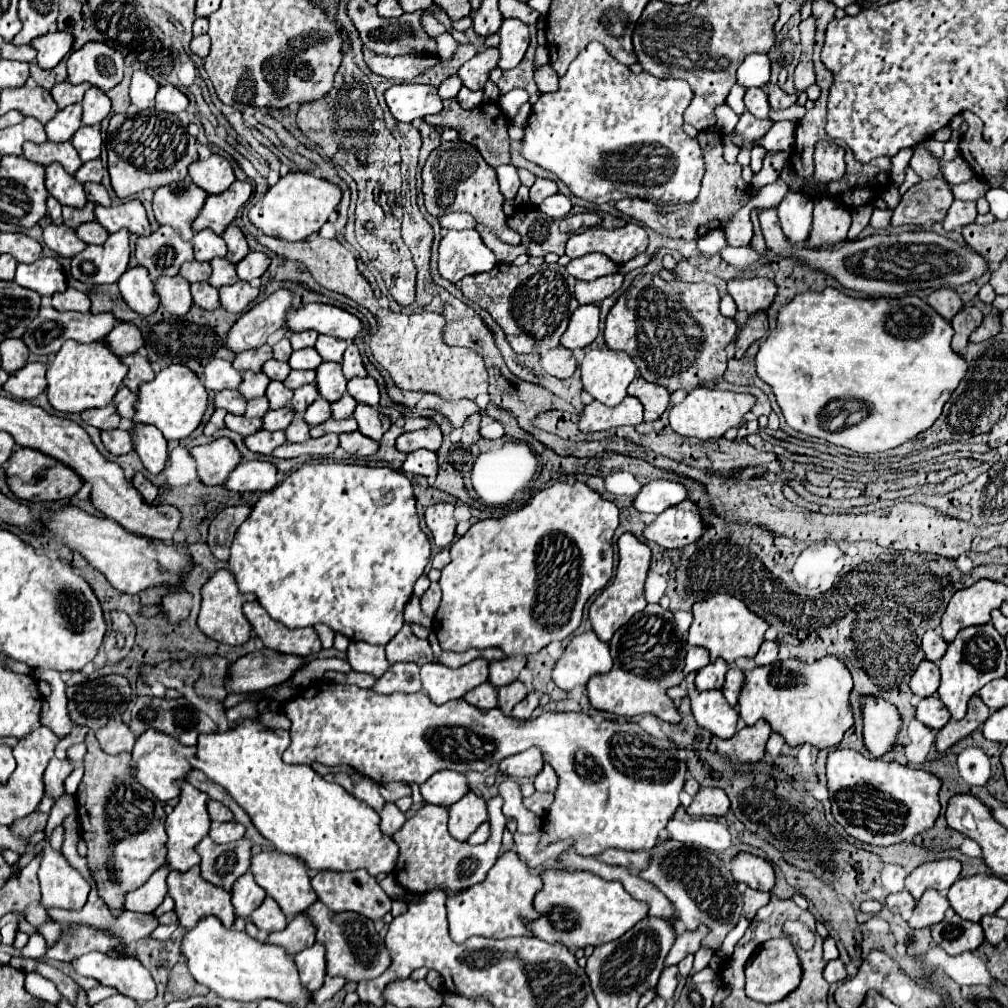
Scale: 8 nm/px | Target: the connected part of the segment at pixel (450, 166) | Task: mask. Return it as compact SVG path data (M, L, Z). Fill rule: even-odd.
M456 139L436 147L422 167L422 193L424 207L430 215L440 217L450 211L466 211L476 219L476 223L492 229L504 243L520 245L520 235L506 225L506 215L502 211L504 197L498 189L496 171L480 157L472 145Z

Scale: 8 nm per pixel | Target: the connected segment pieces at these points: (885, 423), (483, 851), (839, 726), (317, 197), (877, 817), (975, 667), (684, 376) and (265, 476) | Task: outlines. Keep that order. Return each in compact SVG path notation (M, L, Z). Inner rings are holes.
M826 287L822 293L800 293L788 305L784 305L780 309L776 329L760 343L760 351L754 359L754 365L756 365L756 375L772 387L776 401L782 409L782 415L792 429L806 433L810 437L818 437L818 439L824 439L828 443L852 449L856 453L878 453L878 451L894 449L894 447L914 439L918 433L926 431L932 425L932 421L936 421L940 417L944 403L950 399L952 391L958 387L958 383L964 379L964 375L968 371L966 359L952 351L950 339L952 339L952 325L946 319L942 319L938 313L934 313L934 309L930 305L926 305L916 295L908 295L904 299L884 299L884 297L856 299L856 297L844 295L838 289ZM890 333L920 333L920 337L918 339L900 339L900 337L890 335Z
M492 797L488 801L488 815L490 815L490 839L484 845L466 845L450 837L446 823L449 814L440 805L422 805L414 817L410 817L402 829L398 829L392 839L396 841L400 855L394 869L394 875L400 885L404 885L406 891L424 895L432 889L442 889L444 893L460 893L462 889L468 889L488 875L490 867L496 863L500 845L502 845L502 833L506 827L506 817L502 813L502 797Z
M822 657L808 665L798 659L776 661L766 667L746 671L746 685L740 695L740 717L748 727L758 719L770 723L772 731L782 735L790 747L810 743L816 749L834 747L842 741L844 733L854 725L850 707L852 677L836 657Z
M290 171L274 187L270 187L266 195L248 211L248 219L264 235L286 241L304 241L312 233L320 231L320 227L328 221L330 213L338 207L340 199L342 191L334 183L328 183L320 177L312 177L310 173Z
M838 747L828 753L826 777L836 823L860 843L888 847L910 841L918 833L930 829L938 819L940 779L922 769L864 757L858 751Z
M988 623L982 627L968 627L958 633L954 643L948 645L946 655L940 659L942 683L938 695L942 703L952 713L952 719L962 719L972 695L976 695L988 681L1000 679L1006 675L1006 645L1004 637Z
M638 275L630 289L618 297L616 305L606 317L604 341L606 347L614 351L624 351L636 363L640 375L654 383L666 387L670 393L676 389L692 391L698 381L722 377L726 371L726 347L734 341L736 323L730 317L724 317L718 309L720 295L718 289L710 283L682 283L682 281L664 281L658 275Z
M240 461L224 487L230 491L270 491L276 485L276 467L266 461Z

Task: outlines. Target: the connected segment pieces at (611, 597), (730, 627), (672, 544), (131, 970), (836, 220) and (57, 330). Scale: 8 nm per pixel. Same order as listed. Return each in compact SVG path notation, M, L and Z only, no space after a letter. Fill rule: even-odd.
M624 533L618 539L618 549L620 549L620 563L616 569L616 577L610 581L610 585L606 589L602 589L602 593L590 605L590 623L592 623L594 633L602 641L610 641L612 635L632 619L632 615L640 613L646 607L644 581L646 581L646 575L650 569L650 547L642 541L638 541L632 533Z
M718 593L712 599L698 601L694 605L694 623L688 633L688 645L708 649L712 661L720 657L726 663L734 663L740 657L754 657L758 653L760 645L764 643L766 629L768 623L748 611L748 607L740 599L728 593Z
M682 501L680 505L660 513L650 525L646 525L642 535L664 549L680 549L700 539L704 531L706 527L698 507L692 501Z
M88 953L72 965L80 975L96 979L100 985L114 987L118 993L138 1003L146 1003L156 997L156 983L136 957L112 959L104 953Z
M816 196L812 231L806 245L816 249L820 245L836 245L836 243L846 241L850 221L852 221L850 213L837 200L829 196Z
M40 307L40 313L30 321L28 329L24 331L22 339L26 341L26 347L36 353L36 355L52 355L58 353L62 343L72 339L80 343L92 343L92 341L102 341L110 329L116 325L116 317L112 313L76 313L76 311L56 311L52 307Z

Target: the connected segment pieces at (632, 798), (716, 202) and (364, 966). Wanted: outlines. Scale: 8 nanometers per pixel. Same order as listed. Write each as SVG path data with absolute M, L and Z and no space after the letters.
M348 683L310 685L294 699L282 703L282 711L292 721L292 745L284 753L286 763L310 765L318 761L322 765L350 765L372 781L374 773L378 779L380 769L380 783L400 781L408 785L422 785L430 775L442 769L460 773L470 769L486 771L490 765L500 763L510 755L522 753L532 745L538 747L544 761L550 763L560 777L558 789L554 791L554 803L542 819L542 839L538 843L538 851L562 839L572 839L572 849L582 857L594 857L610 847L624 851L650 851L656 845L660 831L678 809L680 791L684 787L686 763L680 759L678 749L668 745L662 749L644 745L634 735L624 733L620 723L596 723L586 713L542 713L534 721L516 721L512 717L504 717L500 709L482 713L464 699L434 705L424 691L380 695L374 689L360 689Z
M706 127L696 137L700 141L700 147L704 147L704 163L706 163L702 189L700 189L700 195L696 197L696 201L666 209L666 207L658 207L658 205L644 201L644 199L622 199L614 207L620 213L624 213L624 215L640 221L642 225L654 229L656 233L660 233L664 237L674 237L674 239L692 241L692 239L700 239L704 233L708 233L712 229L724 227L734 217L734 213L738 213L738 209L748 203L750 185L742 181L742 177L740 177L742 167L740 165L728 165L724 161L722 137L724 137L724 133L716 127Z
M316 901L306 909L312 923L316 925L316 941L324 943L326 947L326 961L328 961L328 975L330 977L344 977L348 981L362 981L362 979L374 979L382 975L388 969L390 953L384 945L384 941L378 937L374 923L358 913L334 913L324 903Z

